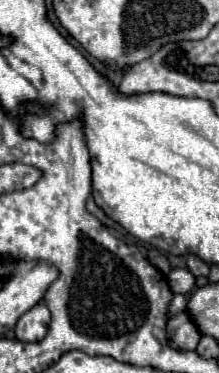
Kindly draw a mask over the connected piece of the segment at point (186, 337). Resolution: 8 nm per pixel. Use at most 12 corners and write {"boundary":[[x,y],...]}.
{"boundary":[[187,312],[169,320],[169,342],[195,350],[201,334]]}

